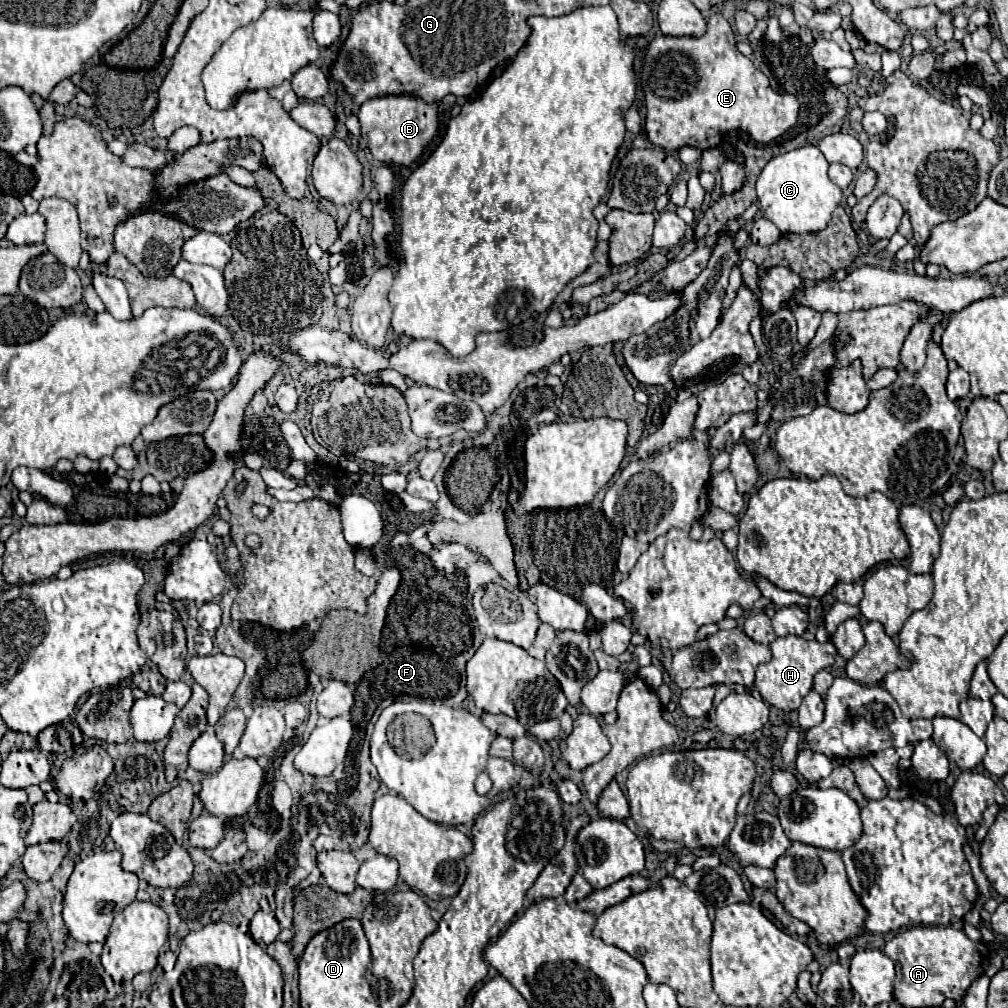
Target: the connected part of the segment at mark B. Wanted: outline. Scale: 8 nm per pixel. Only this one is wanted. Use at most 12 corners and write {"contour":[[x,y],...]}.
{"contour":[[373,97],[357,117],[377,161],[411,165],[435,137],[437,103]]}

